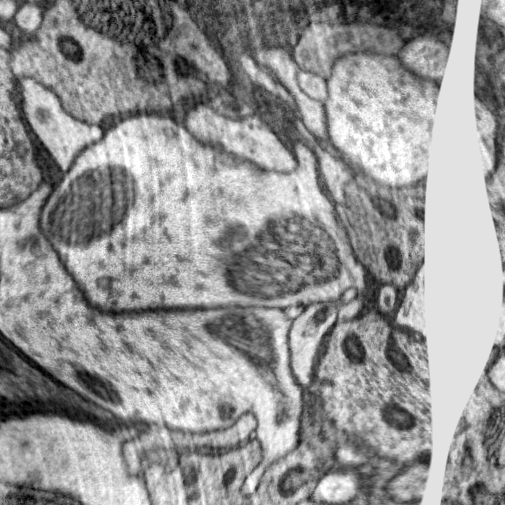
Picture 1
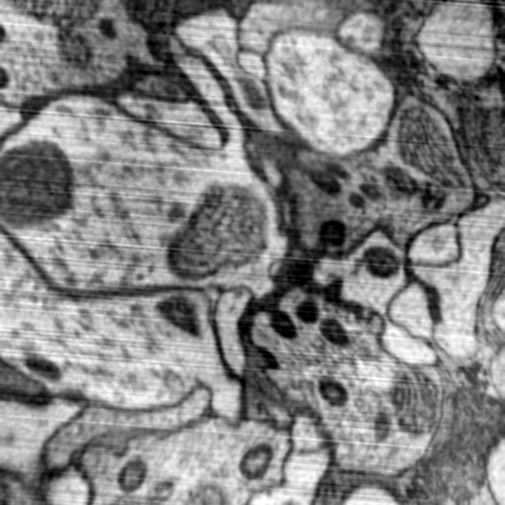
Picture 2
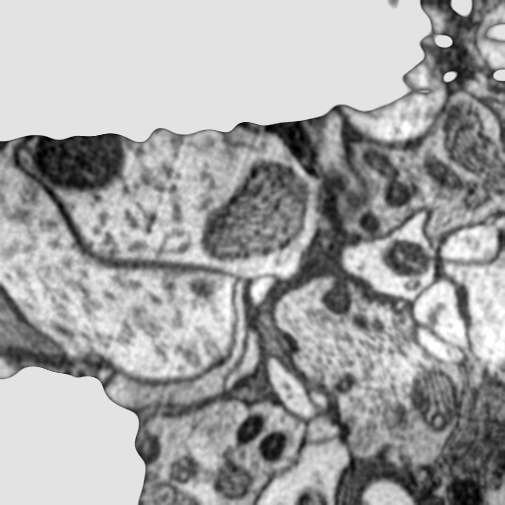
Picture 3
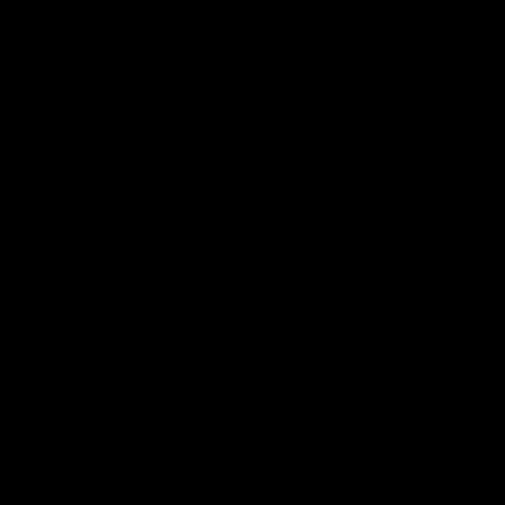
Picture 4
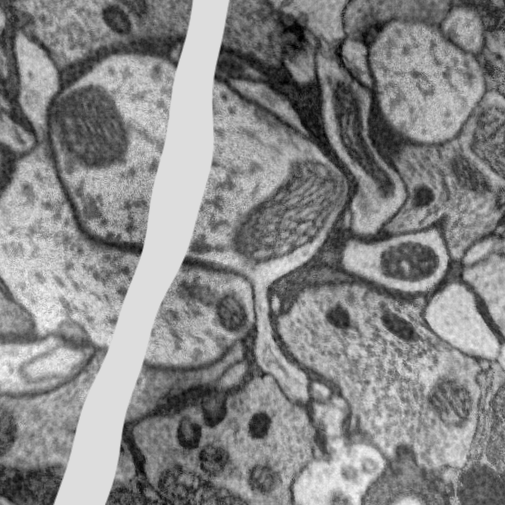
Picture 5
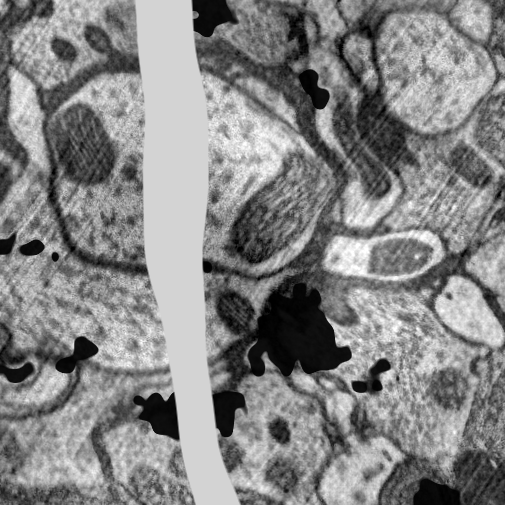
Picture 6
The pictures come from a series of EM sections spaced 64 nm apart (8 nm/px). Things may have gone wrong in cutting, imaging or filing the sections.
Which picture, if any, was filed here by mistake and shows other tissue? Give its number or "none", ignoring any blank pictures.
none

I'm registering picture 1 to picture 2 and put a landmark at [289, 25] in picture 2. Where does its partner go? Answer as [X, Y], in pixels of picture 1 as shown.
[356, 48]

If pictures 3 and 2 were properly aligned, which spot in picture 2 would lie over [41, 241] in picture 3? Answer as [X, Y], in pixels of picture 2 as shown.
[7, 276]

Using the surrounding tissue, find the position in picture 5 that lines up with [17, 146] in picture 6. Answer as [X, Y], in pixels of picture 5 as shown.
[30, 124]

